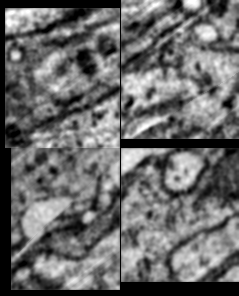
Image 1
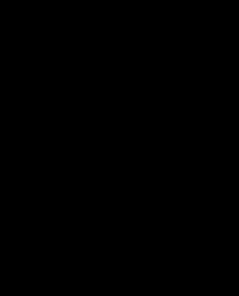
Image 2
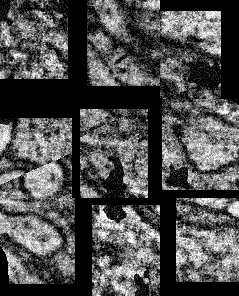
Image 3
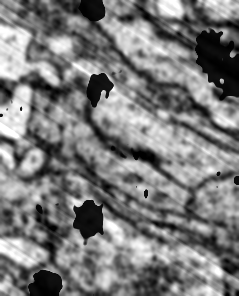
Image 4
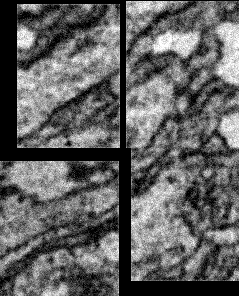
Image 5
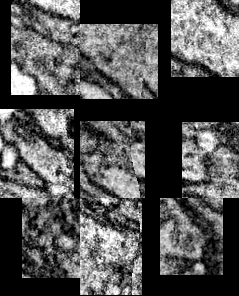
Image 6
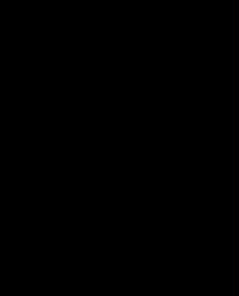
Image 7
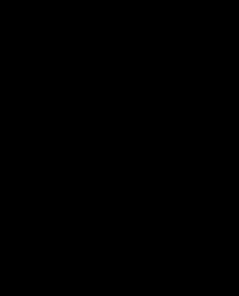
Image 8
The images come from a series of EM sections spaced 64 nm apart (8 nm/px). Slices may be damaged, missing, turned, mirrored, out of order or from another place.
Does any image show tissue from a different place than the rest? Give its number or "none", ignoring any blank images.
none

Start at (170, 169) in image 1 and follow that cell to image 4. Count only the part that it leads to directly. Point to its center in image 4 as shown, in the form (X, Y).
(35, 163)

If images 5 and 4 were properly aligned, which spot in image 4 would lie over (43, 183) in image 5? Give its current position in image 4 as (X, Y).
(194, 170)

